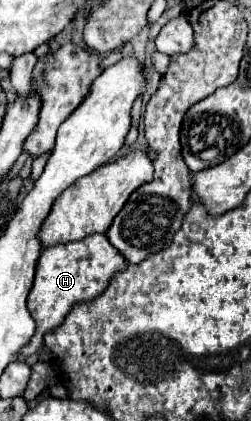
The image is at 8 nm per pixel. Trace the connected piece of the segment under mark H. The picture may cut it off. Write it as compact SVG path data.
M92 234L80 242L68 242L68 244L56 244L42 250L42 256L36 266L34 286L28 294L28 310L36 322L36 330L30 338L30 342L20 350L20 356L30 356L42 348L42 338L48 330L62 324L64 316L76 302L92 300L98 296L106 286L110 276L126 268L124 256L116 252L116 248L108 242L104 234Z

